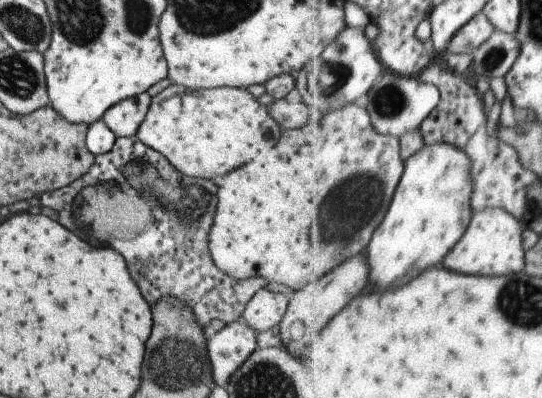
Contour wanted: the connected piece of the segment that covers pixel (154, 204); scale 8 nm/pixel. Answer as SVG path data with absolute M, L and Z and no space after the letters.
M133 135L116 137L109 152L94 156L93 164L83 176L60 189L40 193L40 206L48 206L57 212L57 221L67 230L75 230L71 217L71 202L81 188L92 184L101 184L115 180L127 194L139 194L148 205L148 216L161 218L175 216L175 208L183 204L183 226L179 228L155 228L153 232L143 232L137 236L137 242L121 242L121 250L129 250L125 256L129 276L135 280L141 296L151 306L159 299L179 299L190 308L191 315L200 324L202 330L209 330L209 321L221 320L226 325L241 318L247 301L259 289L268 283L261 277L234 279L221 272L212 261L208 251L208 234L217 202L217 189L211 179L194 179L177 172L158 152L146 147Z

